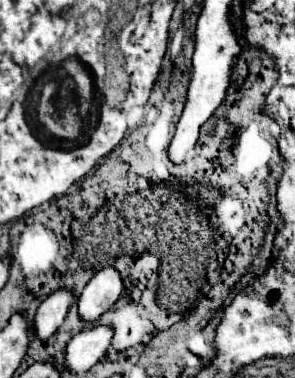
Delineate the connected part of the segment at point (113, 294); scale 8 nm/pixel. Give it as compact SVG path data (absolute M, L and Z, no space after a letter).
M103 268L95 272L89 284L79 296L79 314L85 320L97 320L105 310L109 310L123 292L123 276L117 268Z

